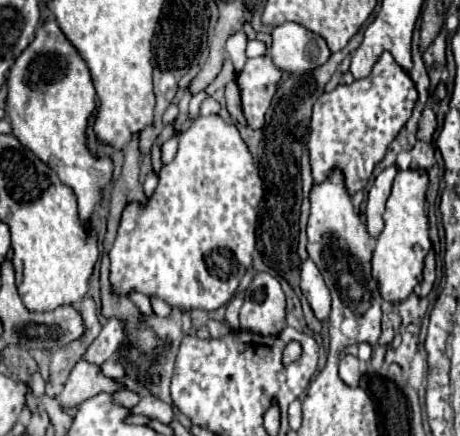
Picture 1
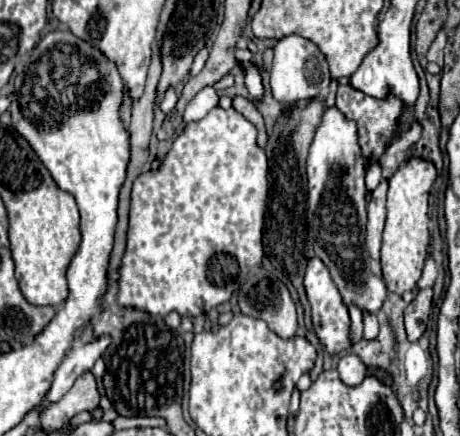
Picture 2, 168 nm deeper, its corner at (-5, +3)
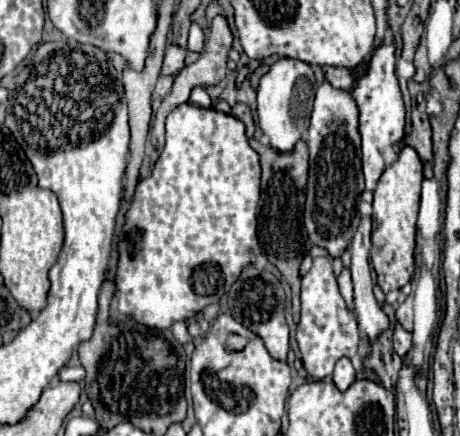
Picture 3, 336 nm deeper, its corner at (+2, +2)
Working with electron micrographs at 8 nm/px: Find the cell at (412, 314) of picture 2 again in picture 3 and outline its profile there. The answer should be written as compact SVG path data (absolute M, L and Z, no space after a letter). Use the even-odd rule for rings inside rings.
M400 323L394 327L394 349L400 357L404 357L412 347L412 333L406 331Z

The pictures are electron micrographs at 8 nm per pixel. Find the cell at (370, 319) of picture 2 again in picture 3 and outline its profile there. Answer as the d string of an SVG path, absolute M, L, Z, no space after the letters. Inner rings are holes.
M344 269L344 271L342 271L342 275L338 277L338 285L340 285L340 293L342 293L342 297L344 297L346 305L348 305L350 309L354 309L354 293L352 293L352 279L350 279L350 271L348 271L348 269Z

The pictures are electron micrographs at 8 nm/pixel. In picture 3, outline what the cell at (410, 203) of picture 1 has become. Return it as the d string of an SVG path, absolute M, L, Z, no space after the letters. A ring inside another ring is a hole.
M404 147L398 161L392 163L380 177L374 189L374 213L372 213L372 251L378 285L384 293L400 289L410 283L414 275L414 237L420 205L420 183L424 179L424 165L412 147Z

